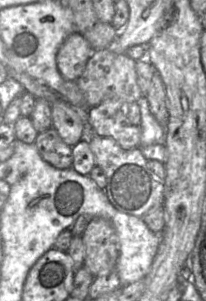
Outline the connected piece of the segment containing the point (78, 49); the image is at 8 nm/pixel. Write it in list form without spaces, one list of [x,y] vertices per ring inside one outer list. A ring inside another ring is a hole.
[[[80,32],[70,34],[60,46],[56,64],[64,79],[76,81],[83,73],[93,48]]]

